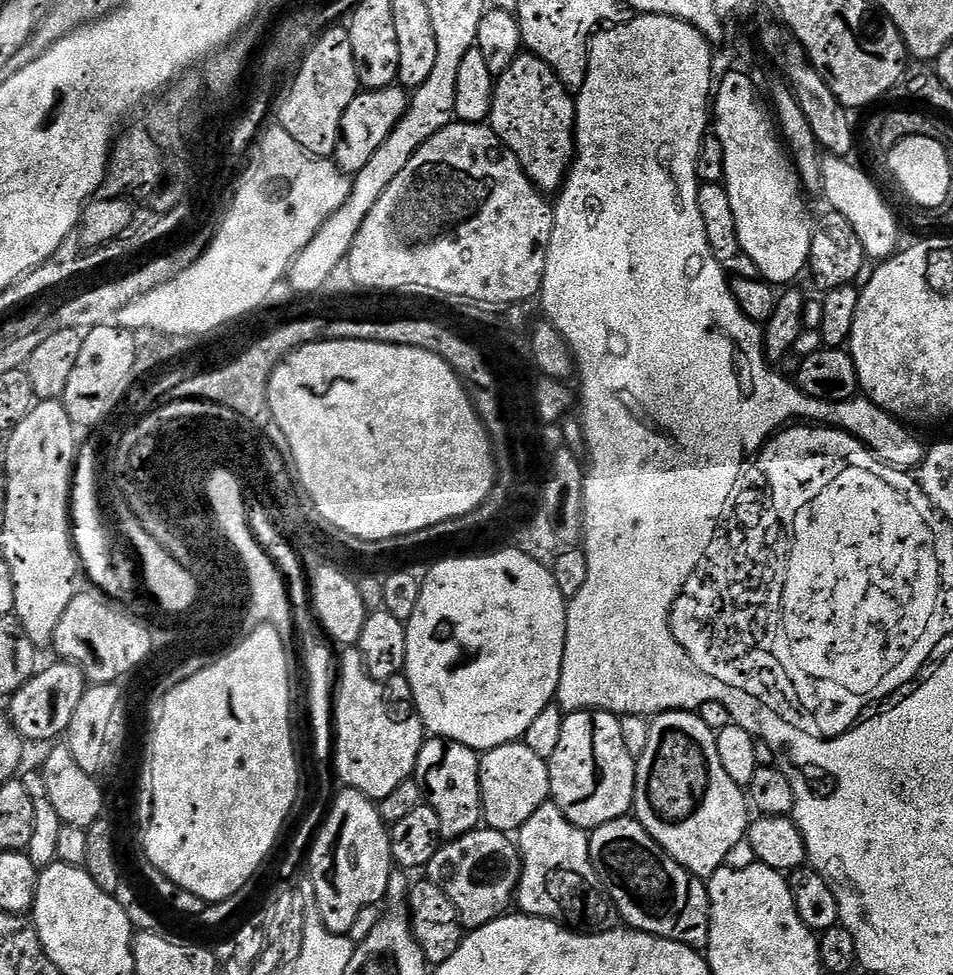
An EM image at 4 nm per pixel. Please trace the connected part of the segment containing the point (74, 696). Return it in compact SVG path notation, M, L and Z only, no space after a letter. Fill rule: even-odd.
M58 660L58 663L48 667L46 670L41 669L32 677L26 686L22 687L15 693L9 701L8 713L12 719L12 724L19 730L25 741L42 742L52 740L62 735L70 726L75 723L74 718L77 708L85 696L88 689L88 679L84 671L76 664L70 664L64 660Z

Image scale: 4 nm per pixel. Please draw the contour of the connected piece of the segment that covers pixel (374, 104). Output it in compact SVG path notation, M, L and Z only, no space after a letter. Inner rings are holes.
M400 86L361 91L354 98L354 102L350 102L340 123L342 142L336 145L334 153L336 167L345 174L355 174L363 170L366 162L374 158L378 146L386 142L386 138L395 130L397 122L406 114L409 103L409 93Z

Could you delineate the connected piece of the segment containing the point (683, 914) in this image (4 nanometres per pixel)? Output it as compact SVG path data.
M625 818L608 822L606 826L595 829L591 833L588 845L592 851L592 859L600 874L600 883L604 891L616 906L619 919L629 929L648 932L652 936L661 936L673 940L686 948L704 950L708 947L708 927L710 926L710 902L708 886L701 877L687 872L676 859L667 852L647 832L639 819Z

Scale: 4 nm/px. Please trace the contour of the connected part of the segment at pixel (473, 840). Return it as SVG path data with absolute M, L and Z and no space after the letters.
M481 826L457 840L441 843L426 866L426 876L454 902L461 925L471 930L497 920L513 907L520 886L520 865L517 841L509 833Z

